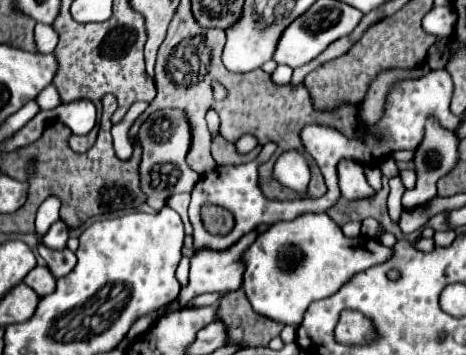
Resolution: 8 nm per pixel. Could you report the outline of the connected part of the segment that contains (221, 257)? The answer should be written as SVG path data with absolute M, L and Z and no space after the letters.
M253 230L253 232L245 234L237 244L233 244L229 250L223 250L223 252L199 250L199 252L195 252L195 256L191 258L189 286L181 290L181 294L179 294L179 298L177 298L175 302L171 302L169 306L163 306L163 310L153 312L153 314L149 314L149 316L137 320L137 322L131 326L127 338L137 338L137 336L141 336L145 330L149 330L149 326L151 326L151 322L153 322L153 318L155 318L157 314L161 314L161 312L165 312L165 310L169 310L169 308L181 308L181 306L185 306L185 304L187 304L193 296L197 296L197 294L203 294L203 292L231 292L231 290L239 290L239 288L243 286L243 274L245 274L243 254L245 254L245 250L255 242L255 238L257 238L257 232Z

